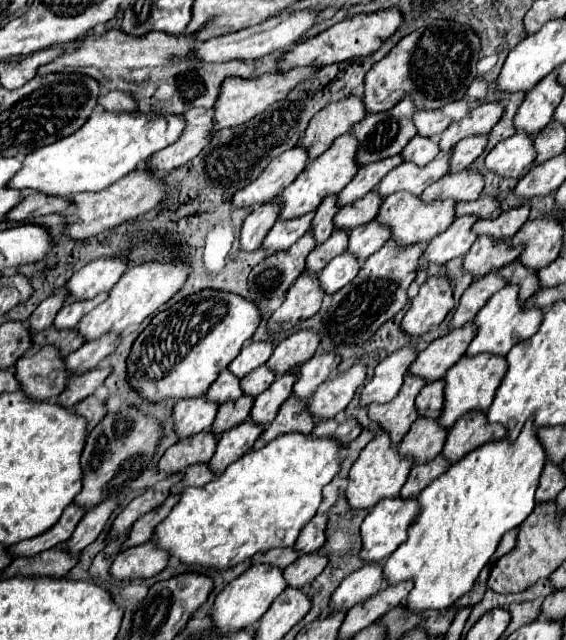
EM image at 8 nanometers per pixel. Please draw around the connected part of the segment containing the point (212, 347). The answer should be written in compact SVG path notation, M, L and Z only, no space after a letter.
M203 290L197 294L187 296L185 300L173 304L171 308L159 312L149 326L137 336L133 342L131 354L127 358L127 382L129 386L147 398L151 404L161 400L183 400L183 398L197 398L205 396L207 388L215 382L221 370L239 354L245 340L249 340L259 326L261 314L257 306L237 294L219 292L219 290Z

